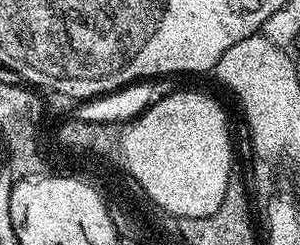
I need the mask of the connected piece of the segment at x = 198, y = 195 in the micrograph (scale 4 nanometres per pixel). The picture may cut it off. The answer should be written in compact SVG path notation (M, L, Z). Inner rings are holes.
M176 89L132 121L134 127L125 148L132 162L132 171L137 174L138 185L145 191L147 198L178 217L210 217L210 213L222 205L222 197L226 197L226 185L234 173L234 139L228 136L228 119L223 109L200 91Z

